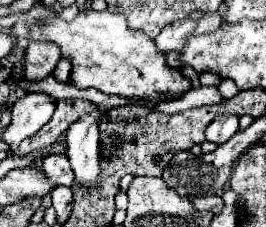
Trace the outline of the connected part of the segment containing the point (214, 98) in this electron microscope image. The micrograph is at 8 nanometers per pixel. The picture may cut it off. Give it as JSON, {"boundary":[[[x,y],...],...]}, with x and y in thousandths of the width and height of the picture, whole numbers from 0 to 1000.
{"boundary":[[[748,383],[748,392],[711,392],[695,419],[680,419],[673,436],[643,436],[643,445],[605,445],[590,463],[568,471],[568,489],[583,498],[688,498],[703,480],[733,480],[733,471],[763,471],[763,463],[808,463],[831,454],[838,419],[816,383]]]}

